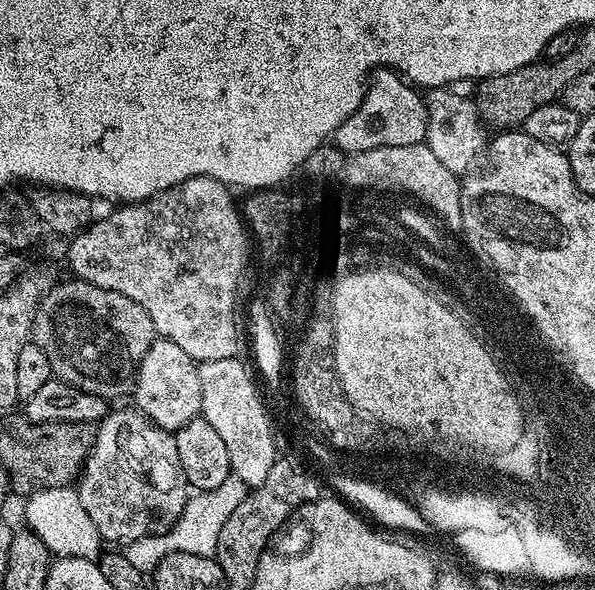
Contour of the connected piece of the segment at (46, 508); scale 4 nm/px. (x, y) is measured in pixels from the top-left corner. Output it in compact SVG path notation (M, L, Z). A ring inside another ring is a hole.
M75 487L42 488L27 497L24 516L29 531L34 532L44 542L47 551L55 557L68 556L88 558L97 561L104 550L104 541L98 529L92 523L92 518L81 505L79 494Z

